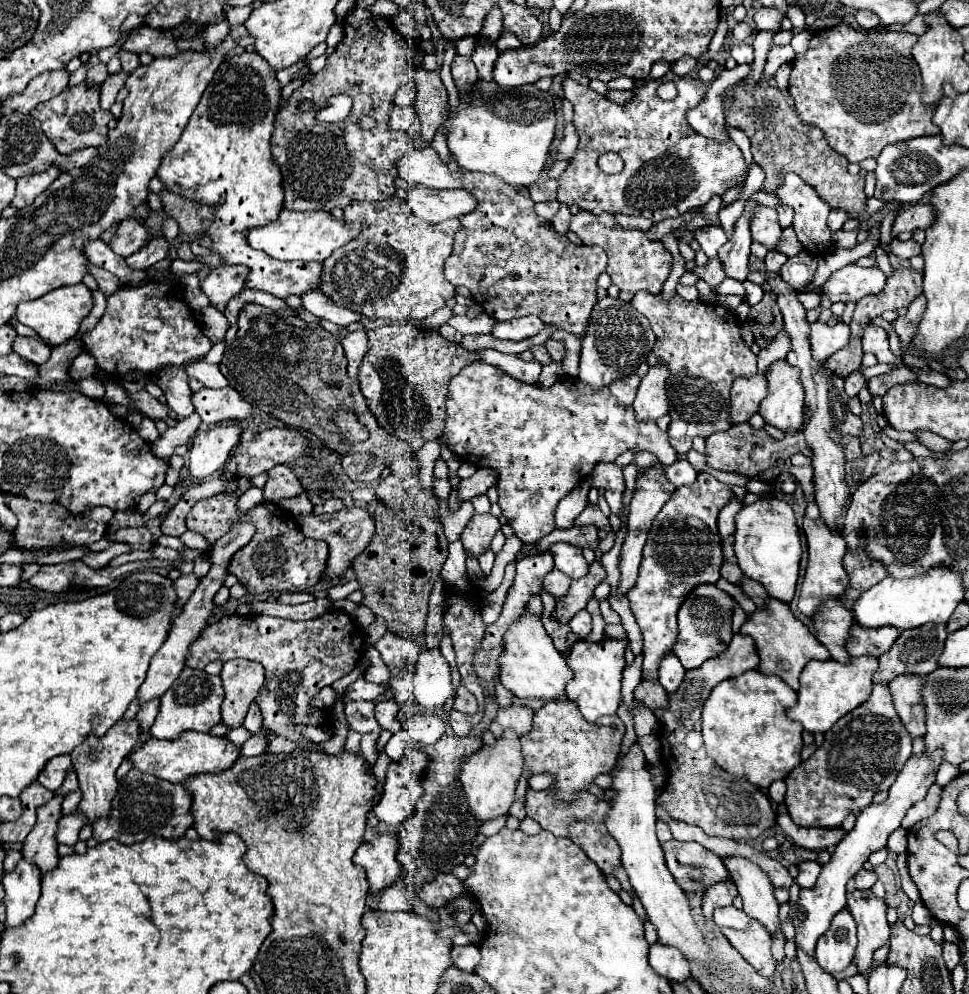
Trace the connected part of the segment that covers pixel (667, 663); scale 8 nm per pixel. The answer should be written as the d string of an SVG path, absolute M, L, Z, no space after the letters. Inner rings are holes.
M667 652L659 662L659 682L667 692L675 692L683 682L685 668L681 666L679 658L673 652Z

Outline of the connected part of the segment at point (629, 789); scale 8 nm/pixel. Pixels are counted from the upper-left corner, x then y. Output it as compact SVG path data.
M637 742L627 750L627 754L623 754L617 760L617 768L611 772L611 776L613 776L611 788L617 792L617 796L609 802L611 810L605 814L607 830L621 848L621 862L629 874L633 890L643 902L649 920L657 928L659 942L679 948L687 958L693 958L703 968L711 966L711 954L707 954L707 946L703 946L703 936L699 934L699 928L693 924L685 892L677 886L675 878L667 870L661 844L655 836L657 790L651 780L651 774L647 772L645 754Z

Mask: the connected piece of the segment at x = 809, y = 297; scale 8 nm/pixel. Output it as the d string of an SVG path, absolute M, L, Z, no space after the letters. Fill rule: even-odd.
M799 292L799 300L801 300L801 304L803 304L807 310L811 310L811 308L817 308L817 306L819 306L821 296L819 296L817 292Z

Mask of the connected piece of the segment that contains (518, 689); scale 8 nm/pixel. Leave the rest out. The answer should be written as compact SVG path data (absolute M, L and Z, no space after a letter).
M525 608L521 618L507 628L503 642L503 652L499 656L499 678L507 690L511 690L517 698L545 698L547 702L563 698L565 684L571 680L571 668L555 650L539 616L531 614Z

